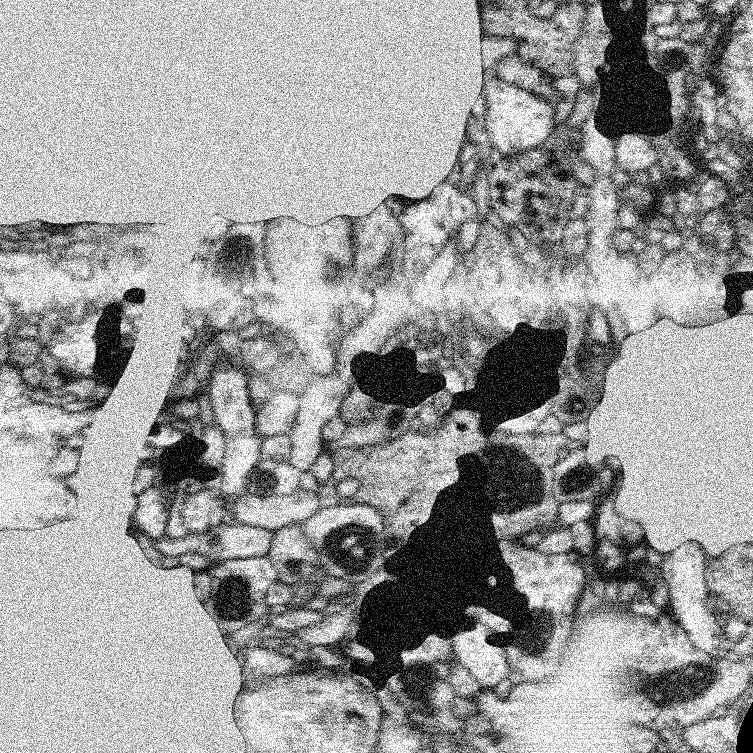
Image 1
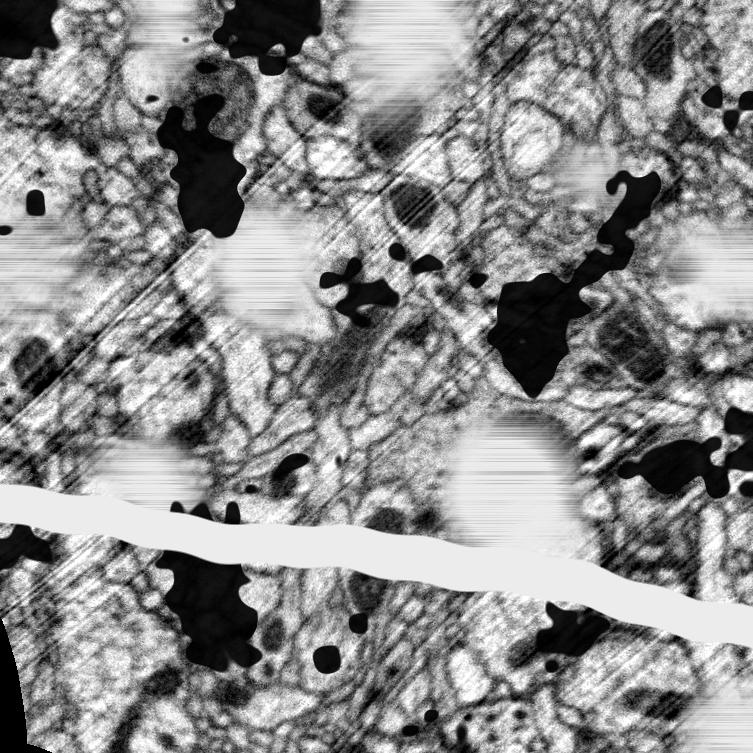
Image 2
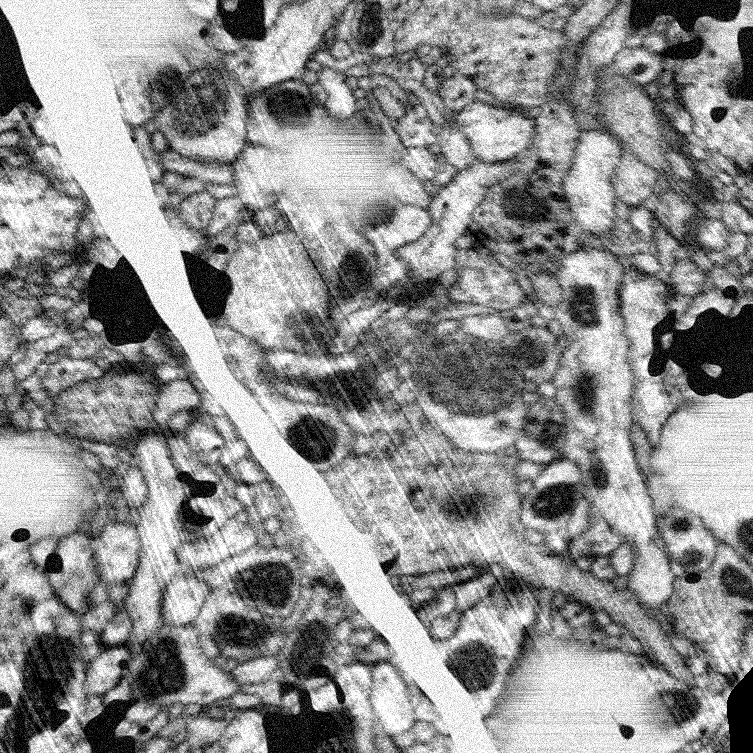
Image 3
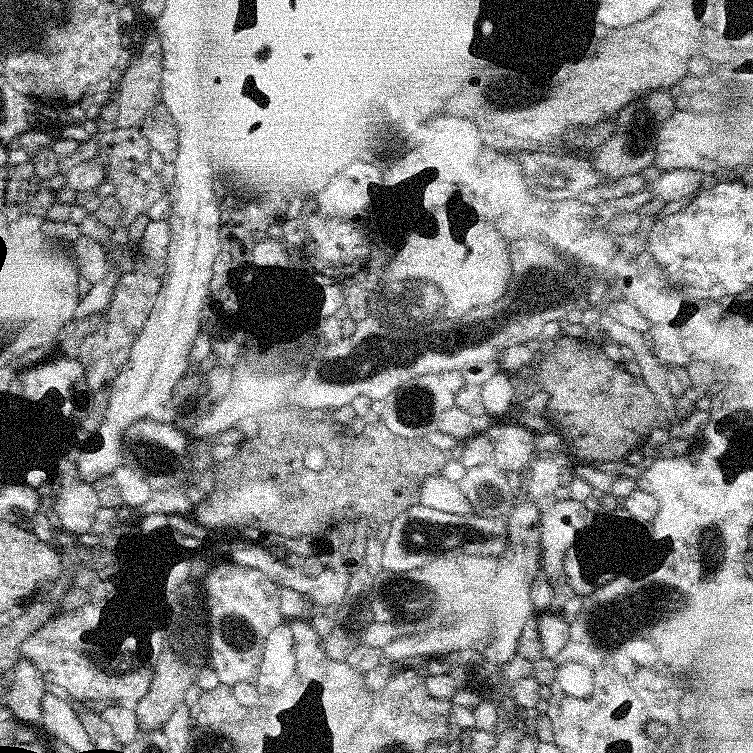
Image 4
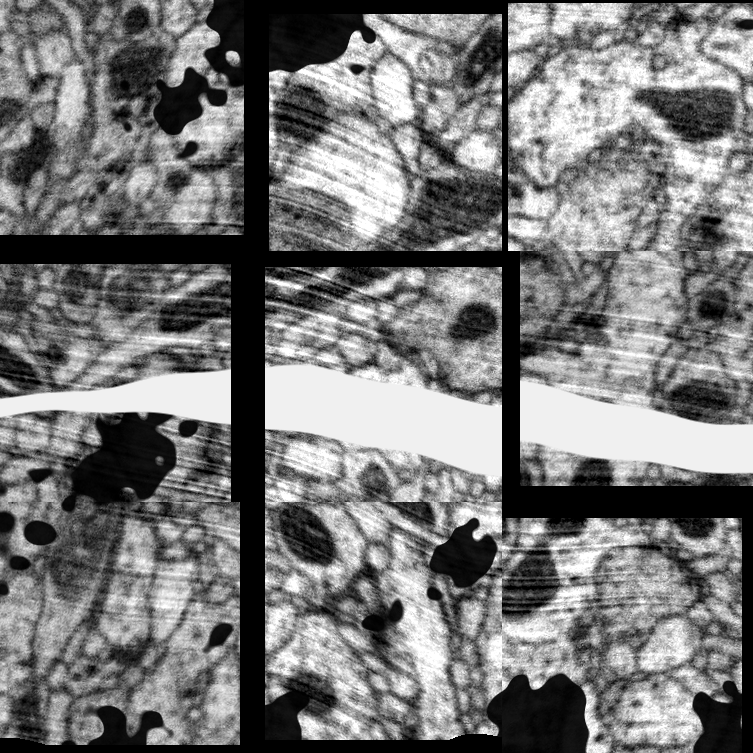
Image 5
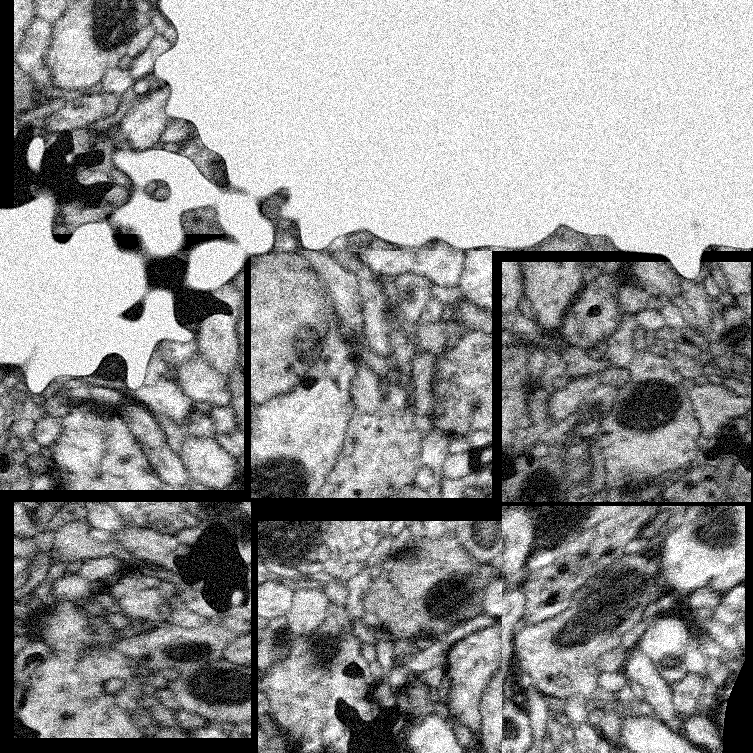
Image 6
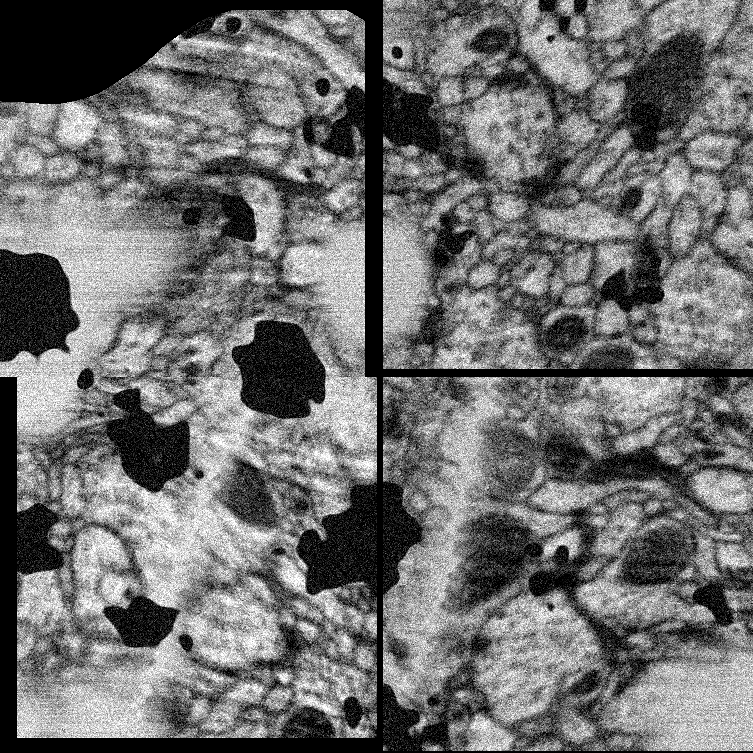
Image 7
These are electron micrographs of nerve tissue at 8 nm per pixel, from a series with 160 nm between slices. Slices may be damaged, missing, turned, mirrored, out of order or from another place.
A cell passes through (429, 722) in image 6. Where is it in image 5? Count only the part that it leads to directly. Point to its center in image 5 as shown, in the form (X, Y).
(172, 588)

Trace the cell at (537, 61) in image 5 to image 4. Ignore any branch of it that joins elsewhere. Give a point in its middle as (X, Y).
(675, 185)

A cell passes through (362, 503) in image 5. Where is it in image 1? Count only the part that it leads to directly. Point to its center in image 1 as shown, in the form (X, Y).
(224, 542)

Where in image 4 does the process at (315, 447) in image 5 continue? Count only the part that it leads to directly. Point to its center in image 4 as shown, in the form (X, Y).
(438, 494)

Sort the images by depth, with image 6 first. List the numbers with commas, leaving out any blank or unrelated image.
6, 7, 2, 1, 3, 4, 5

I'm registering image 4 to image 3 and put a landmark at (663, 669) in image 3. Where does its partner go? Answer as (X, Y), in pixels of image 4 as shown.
(59, 604)

